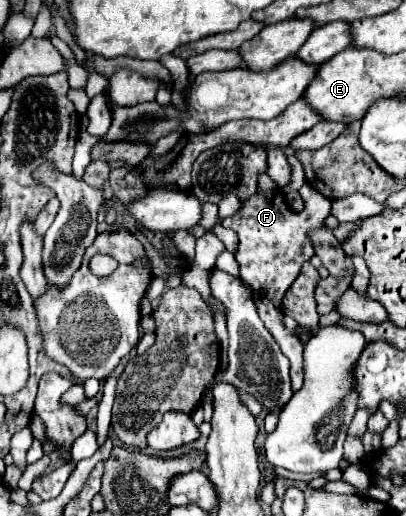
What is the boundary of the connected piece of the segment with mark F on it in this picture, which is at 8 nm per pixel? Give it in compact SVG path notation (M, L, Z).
M305 184L304 211L296 213L288 207L284 193L274 187L264 193L252 195L252 199L242 201L242 207L238 213L222 219L222 225L234 229L240 237L236 261L244 267L244 281L252 287L254 303L260 319L264 321L266 329L272 333L282 353L290 361L290 377L292 377L294 391L302 387L302 341L294 333L290 333L282 323L284 319L282 297L286 289L292 285L292 281L296 279L296 275L300 273L300 265L314 255L314 249L308 243L306 231L323 226L325 219L330 215L331 204L330 199L316 191L310 184Z

